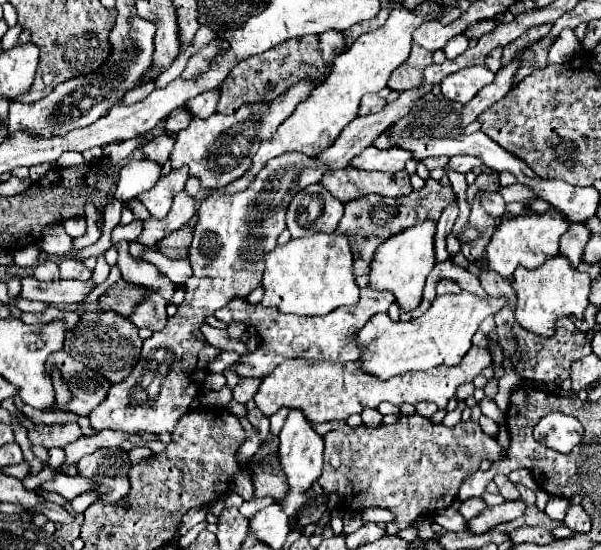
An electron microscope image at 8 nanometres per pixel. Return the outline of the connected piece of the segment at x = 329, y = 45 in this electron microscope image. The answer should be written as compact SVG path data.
M326 31L320 35L320 49L322 49L322 57L326 61L330 61L334 57L334 49L342 49L344 47L344 39L338 31Z

